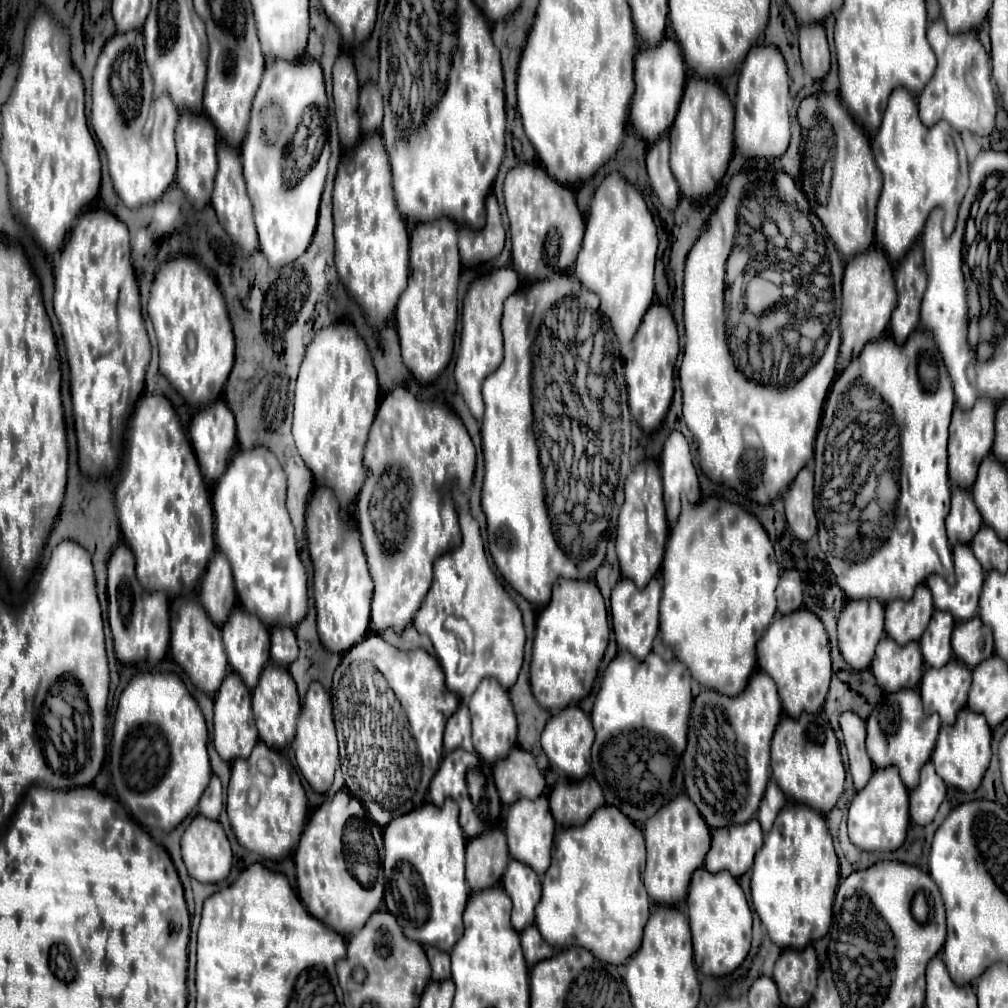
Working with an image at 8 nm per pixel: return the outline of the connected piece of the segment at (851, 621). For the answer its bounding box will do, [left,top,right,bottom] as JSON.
[838,600,884,670]

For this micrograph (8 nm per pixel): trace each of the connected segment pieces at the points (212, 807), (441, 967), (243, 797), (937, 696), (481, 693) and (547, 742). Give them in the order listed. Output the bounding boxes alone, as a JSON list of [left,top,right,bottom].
[[198,776,222,820],[424,946,450,982],[226,742,308,862],[920,660,972,724],[468,678,516,766],[542,706,594,780]]

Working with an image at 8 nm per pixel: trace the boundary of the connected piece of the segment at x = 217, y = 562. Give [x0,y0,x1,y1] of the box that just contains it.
[200,552,236,626]

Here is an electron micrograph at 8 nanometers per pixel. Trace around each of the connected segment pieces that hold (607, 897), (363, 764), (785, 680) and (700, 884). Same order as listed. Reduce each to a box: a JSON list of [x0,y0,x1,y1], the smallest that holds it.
[[536,806,650,966],[330,636,458,828],[756,608,832,718],[686,868,752,978]]

